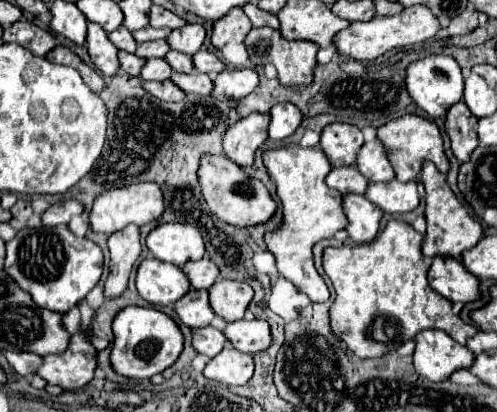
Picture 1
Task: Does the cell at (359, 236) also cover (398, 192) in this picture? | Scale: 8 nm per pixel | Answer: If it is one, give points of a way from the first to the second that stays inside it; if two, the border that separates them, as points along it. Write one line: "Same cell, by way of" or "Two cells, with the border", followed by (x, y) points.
Two cells, with the border (364, 194), (368, 199), (370, 199), (370, 201), (372, 201), (372, 203), (374, 203), (374, 205), (381, 207), (385, 211), (386, 216)

